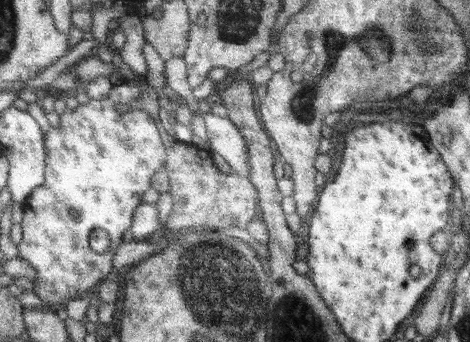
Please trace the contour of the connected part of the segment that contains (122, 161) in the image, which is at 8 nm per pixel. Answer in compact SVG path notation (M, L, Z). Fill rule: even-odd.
M124 81L121 85L115 85L106 99L92 99L79 108L65 110L60 115L60 127L53 127L46 133L46 183L36 188L23 204L24 240L18 246L20 257L31 262L33 268L39 271L39 279L34 284L34 295L40 297L43 302L67 304L73 299L94 292L107 278L114 275L117 270L115 257L125 238L131 236L135 213L143 204L143 196L154 188L154 176L166 168L166 140L149 108L133 109L125 114L117 110L119 104L139 100L143 93L144 90L135 82ZM99 228L110 236L110 246L104 254L97 254L91 248L91 236Z

